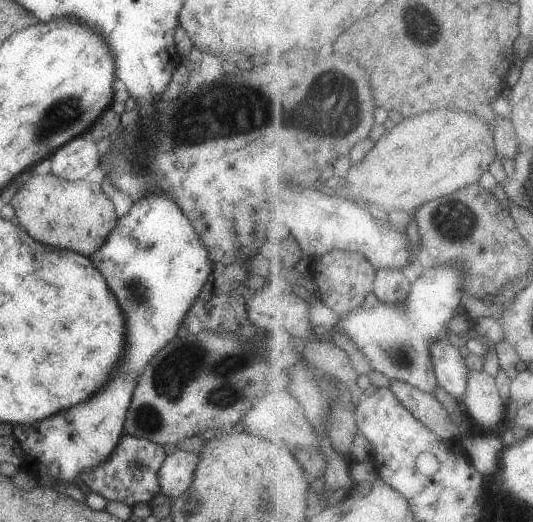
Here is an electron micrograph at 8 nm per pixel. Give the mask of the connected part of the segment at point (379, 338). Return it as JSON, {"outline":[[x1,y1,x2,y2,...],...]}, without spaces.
{"outline":[[463,261,442,266,430,265,422,276,415,276,408,297,401,304,396,306,380,300,379,304,371,309,359,306,356,310,341,315,340,322,337,322,335,328,340,328,352,339,376,371,391,380,404,381,423,391,437,393,441,385,432,356,432,345,445,334,449,335,448,323,459,313,457,309,468,293,466,287,468,270,464,269,465,264,466,262]]}

